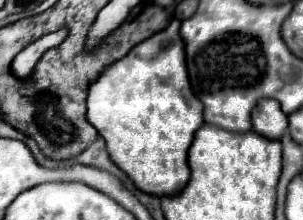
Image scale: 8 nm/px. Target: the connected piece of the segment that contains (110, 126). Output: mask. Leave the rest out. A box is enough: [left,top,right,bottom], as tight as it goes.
[88,18,204,196]

